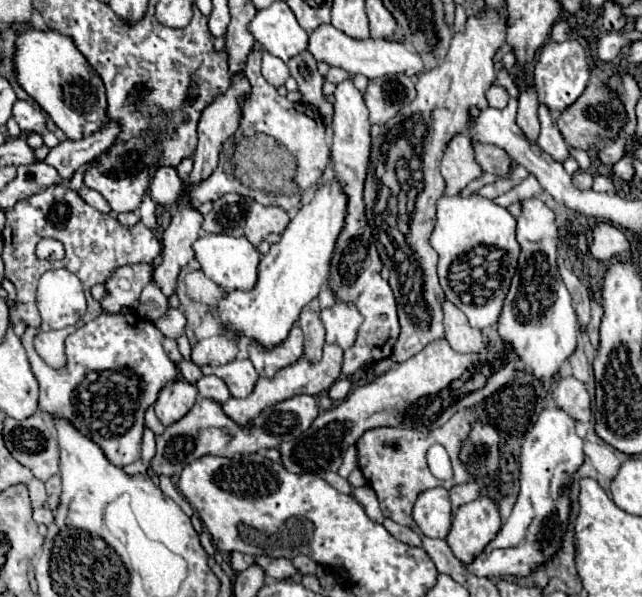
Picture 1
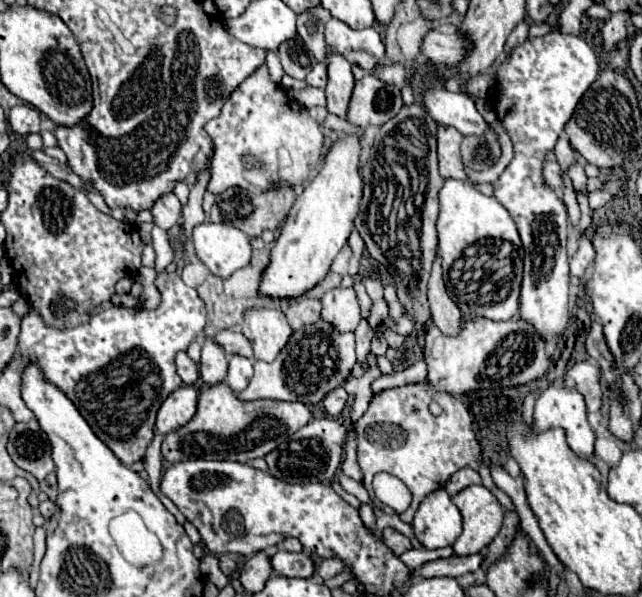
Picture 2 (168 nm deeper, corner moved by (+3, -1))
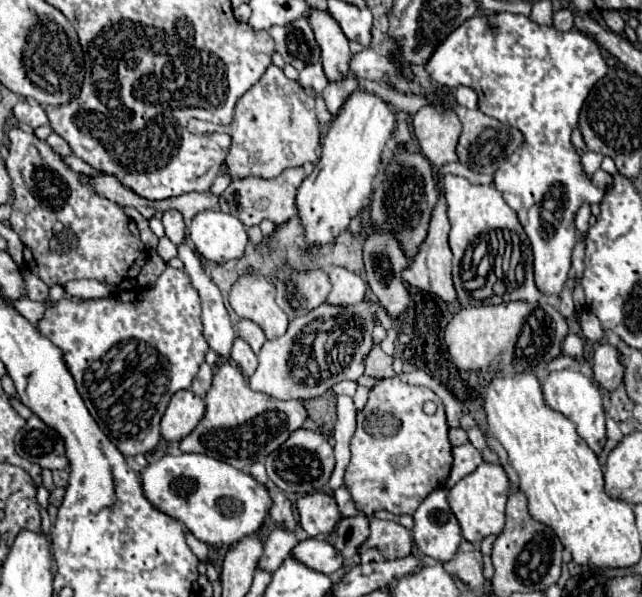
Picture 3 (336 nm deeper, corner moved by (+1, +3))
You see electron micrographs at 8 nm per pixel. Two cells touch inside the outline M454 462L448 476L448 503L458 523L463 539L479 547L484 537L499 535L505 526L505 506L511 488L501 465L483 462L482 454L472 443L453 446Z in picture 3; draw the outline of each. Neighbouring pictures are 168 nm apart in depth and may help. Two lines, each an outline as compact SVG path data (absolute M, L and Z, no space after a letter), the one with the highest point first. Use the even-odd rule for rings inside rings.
M470 442L453 446L452 456L454 462L448 476L447 489L454 487L460 479L470 475L483 463L482 454Z
M483 462L470 475L448 489L448 503L458 523L463 539L479 547L484 537L499 535L505 526L505 506L511 484L501 465Z

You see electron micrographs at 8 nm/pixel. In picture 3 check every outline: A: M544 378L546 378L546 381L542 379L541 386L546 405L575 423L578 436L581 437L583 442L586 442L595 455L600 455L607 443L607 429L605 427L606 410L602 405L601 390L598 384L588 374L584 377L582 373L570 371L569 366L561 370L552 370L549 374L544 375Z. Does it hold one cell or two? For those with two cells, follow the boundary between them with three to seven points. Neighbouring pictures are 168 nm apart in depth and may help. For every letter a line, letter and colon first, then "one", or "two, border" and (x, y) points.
A: one

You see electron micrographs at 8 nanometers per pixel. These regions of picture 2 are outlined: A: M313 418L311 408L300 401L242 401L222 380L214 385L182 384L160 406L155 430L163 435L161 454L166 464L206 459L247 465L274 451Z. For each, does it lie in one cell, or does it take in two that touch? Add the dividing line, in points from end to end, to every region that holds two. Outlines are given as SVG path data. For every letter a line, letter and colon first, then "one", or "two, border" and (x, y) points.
A: two, border (198, 386), (194, 414), (187, 422), (163, 436)

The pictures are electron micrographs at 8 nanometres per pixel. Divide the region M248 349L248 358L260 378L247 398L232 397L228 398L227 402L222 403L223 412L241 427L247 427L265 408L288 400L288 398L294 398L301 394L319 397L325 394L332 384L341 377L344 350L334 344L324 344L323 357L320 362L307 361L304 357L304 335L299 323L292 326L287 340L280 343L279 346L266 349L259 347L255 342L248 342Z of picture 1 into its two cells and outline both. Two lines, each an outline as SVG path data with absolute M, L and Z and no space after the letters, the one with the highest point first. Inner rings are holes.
M299 323L292 326L285 342L275 348L262 348L255 342L248 342L249 360L255 371L263 378L273 378L284 366L295 364L304 357L304 335Z
M324 344L323 357L320 362L312 363L305 357L301 357L295 364L280 368L273 378L260 377L255 383L255 388L248 394L247 398L228 398L227 402L222 403L223 412L233 422L238 423L241 427L247 427L256 416L261 414L262 410L273 406L288 398L294 398L297 395L309 394L313 397L319 397L328 391L332 384L340 377L343 351L339 346L334 344Z

